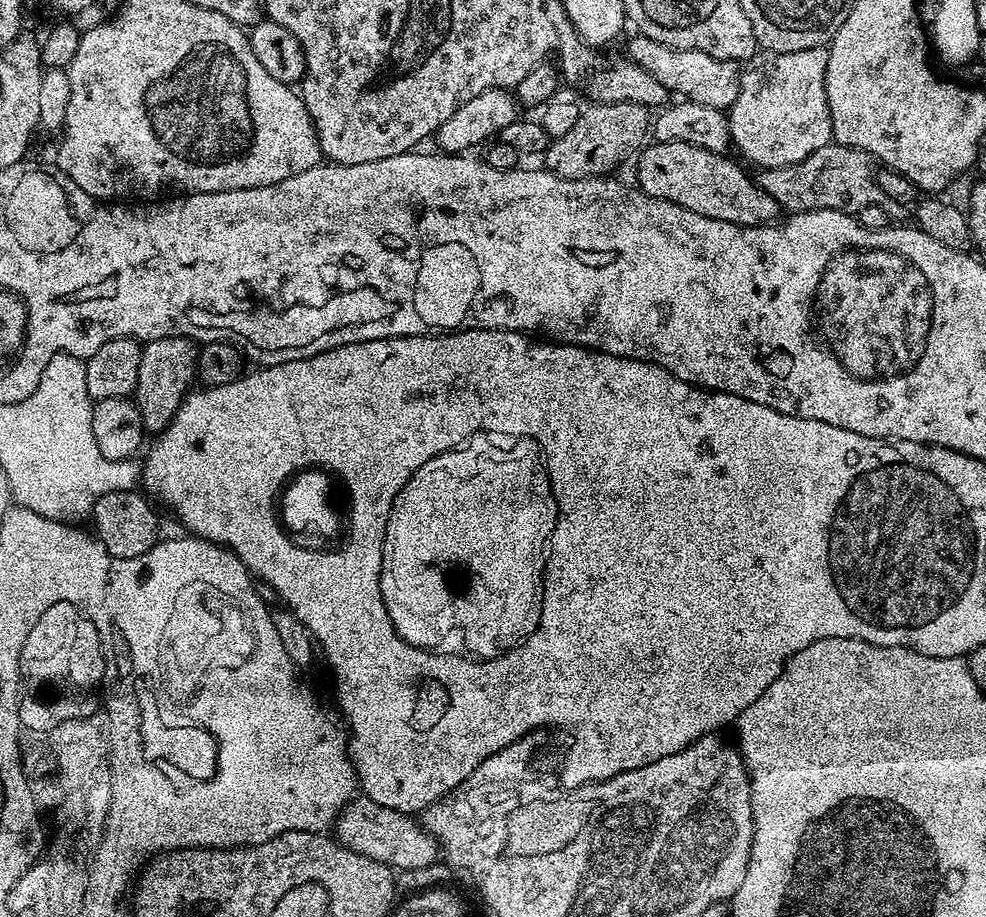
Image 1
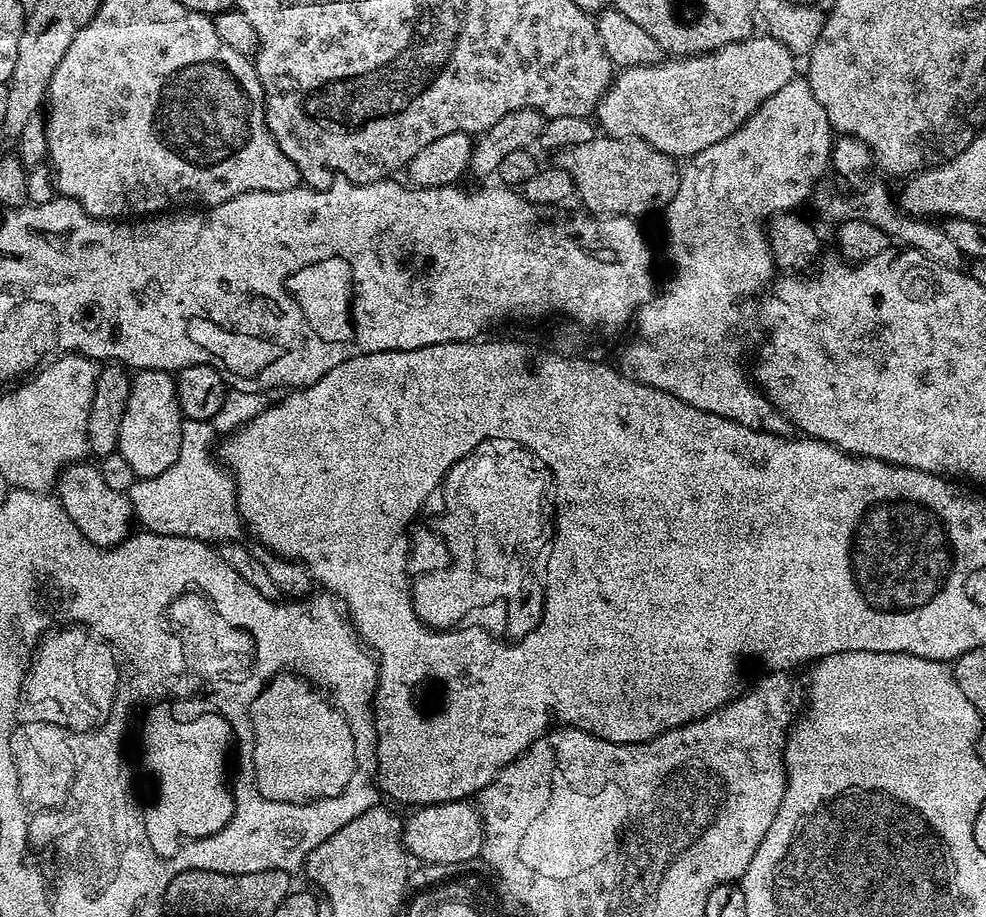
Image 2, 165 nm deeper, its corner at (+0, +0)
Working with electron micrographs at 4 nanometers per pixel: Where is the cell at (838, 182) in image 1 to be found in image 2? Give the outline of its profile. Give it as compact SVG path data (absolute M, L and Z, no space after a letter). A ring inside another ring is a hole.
M872 184L865 190L861 196L839 196L836 192L820 192L817 191L814 196L816 200L816 208L828 220L836 220L835 222L843 222L845 220L855 220L857 218L866 217L871 224L878 226L878 230L882 230L889 239L896 239L904 244L905 247L911 248L913 251L928 255L930 259L938 261L939 264L947 268L963 267L964 255L960 248L956 246L947 236L941 225L934 223L926 218L917 218L908 215L888 193L888 188L884 184Z

